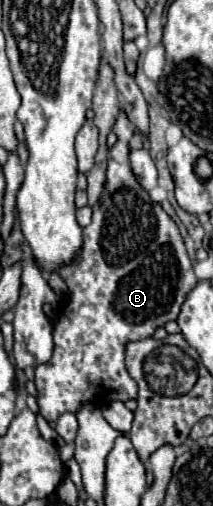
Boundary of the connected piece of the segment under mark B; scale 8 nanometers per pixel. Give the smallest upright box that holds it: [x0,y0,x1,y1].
[35,111,197,421]

